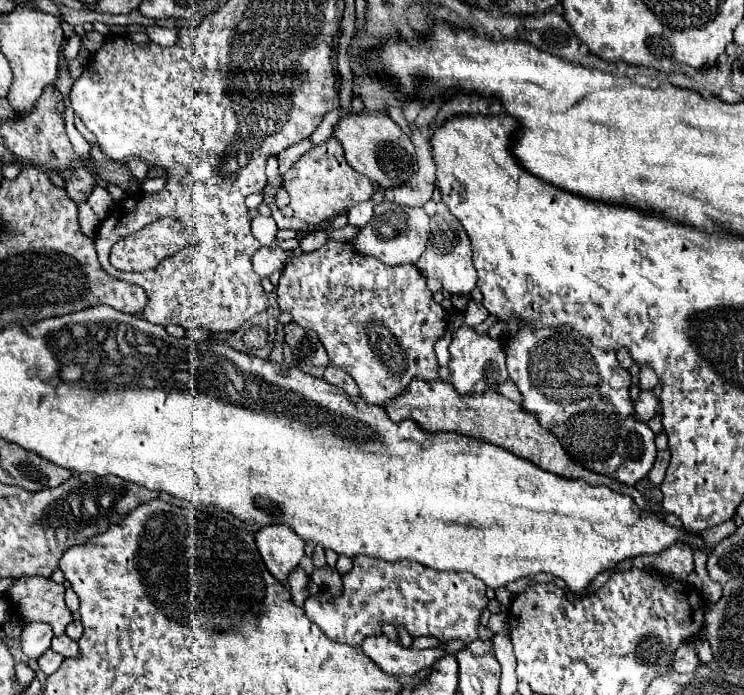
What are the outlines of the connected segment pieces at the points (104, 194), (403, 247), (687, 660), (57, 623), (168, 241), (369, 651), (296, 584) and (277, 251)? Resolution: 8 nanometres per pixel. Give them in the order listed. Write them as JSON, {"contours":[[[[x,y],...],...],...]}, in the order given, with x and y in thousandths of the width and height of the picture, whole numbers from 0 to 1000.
{"contours":[[[[128,268],[125,271],[125,279],[117,285],[117,291],[122,294],[122,299],[128,302],[128,308],[130,308],[130,314],[133,317],[141,317],[144,311],[147,311],[147,302],[152,299],[152,285],[149,285],[149,279],[144,276],[144,271],[138,271],[138,268]]],[[[507,294],[501,314],[483,331],[483,337],[472,345],[477,360],[491,368],[501,368],[515,380],[560,380],[563,368],[571,360],[577,345],[577,311],[569,299],[547,299],[536,294]]],[[[918,924],[918,927],[913,927],[913,932],[910,932],[910,938],[907,938],[905,964],[907,964],[907,967],[931,967],[937,958],[940,958],[940,950],[937,950],[931,924]]],[[[28,832],[12,849],[9,858],[17,869],[17,881],[36,895],[69,898],[74,915],[85,912],[98,892],[87,872],[87,843],[69,832]]],[[[222,314],[222,317],[211,317],[208,322],[200,322],[198,328],[165,342],[149,357],[149,365],[147,365],[147,374],[155,386],[160,388],[168,388],[168,391],[190,391],[190,388],[200,388],[200,386],[208,386],[216,371],[224,371],[224,368],[233,368],[235,363],[246,360],[251,354],[251,331],[238,319],[238,317],[230,317],[230,314]]],[[[517,912],[509,915],[493,915],[488,921],[485,932],[488,938],[520,970],[539,973],[539,970],[560,970],[563,964],[582,958],[590,944],[598,941],[614,941],[620,932],[625,932],[622,921],[603,921],[595,924],[593,932],[577,932],[577,935],[558,935],[558,932],[542,932],[536,924],[523,921]]],[[[399,814],[391,829],[388,829],[388,849],[391,849],[391,858],[394,858],[394,866],[399,872],[407,872],[413,858],[415,858],[415,826],[407,820],[407,814]]],[[[364,351],[364,354],[353,354],[343,363],[340,386],[351,400],[356,400],[356,397],[364,397],[367,391],[380,388],[388,374],[391,374],[391,368],[383,360],[378,360],[372,351]]]]}

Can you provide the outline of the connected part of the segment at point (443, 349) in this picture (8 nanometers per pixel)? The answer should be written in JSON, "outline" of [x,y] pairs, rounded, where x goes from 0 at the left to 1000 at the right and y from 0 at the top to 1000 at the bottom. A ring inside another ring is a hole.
{"outline":[[[601,473],[598,481],[586,492],[585,495],[585,506],[590,521],[590,525],[594,528],[599,528],[602,525],[605,509],[603,509],[603,495],[608,489],[608,481]]]}

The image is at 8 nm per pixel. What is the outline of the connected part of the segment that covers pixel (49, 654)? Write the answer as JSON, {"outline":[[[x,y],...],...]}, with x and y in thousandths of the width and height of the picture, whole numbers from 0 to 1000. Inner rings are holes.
{"outline":[[[66,932],[66,935],[52,947],[52,961],[66,973],[69,967],[74,967],[74,964],[82,958],[82,953],[85,953],[85,947]]]}

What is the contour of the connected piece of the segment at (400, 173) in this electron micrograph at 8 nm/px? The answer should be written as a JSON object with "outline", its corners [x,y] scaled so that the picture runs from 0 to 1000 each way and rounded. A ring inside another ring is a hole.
{"outline":[[[499,161],[493,167],[469,164],[450,184],[450,196],[464,213],[464,227],[469,239],[496,259],[507,262],[512,271],[539,268],[560,250],[560,227],[552,201],[515,161]]]}

